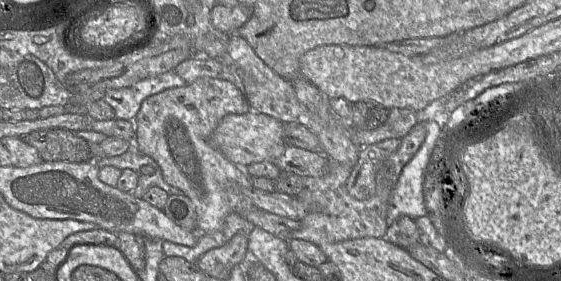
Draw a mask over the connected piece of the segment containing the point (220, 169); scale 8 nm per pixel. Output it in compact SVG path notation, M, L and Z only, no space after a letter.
M201 77L182 87L166 89L146 98L136 115L135 148L152 157L160 166L164 180L182 191L193 203L197 227L207 233L221 230L226 217L232 212L253 208L249 197L251 178L241 168L230 162L211 144L211 138L222 118L228 114L245 114L251 111L244 93L230 81Z

